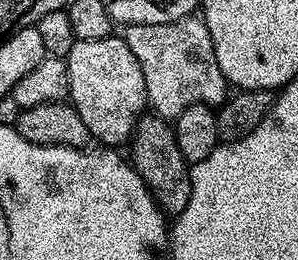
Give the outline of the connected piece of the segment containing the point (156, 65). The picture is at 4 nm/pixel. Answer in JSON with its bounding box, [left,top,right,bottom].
[122,17,228,121]

